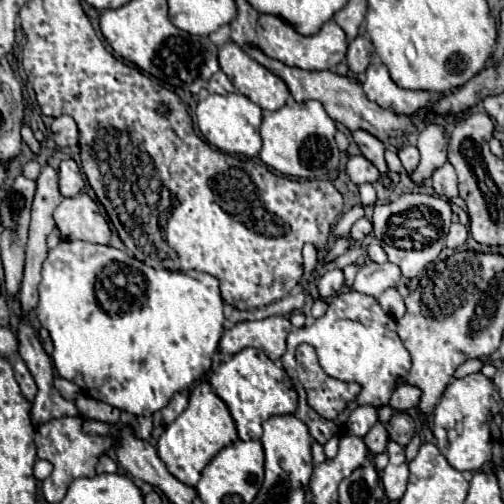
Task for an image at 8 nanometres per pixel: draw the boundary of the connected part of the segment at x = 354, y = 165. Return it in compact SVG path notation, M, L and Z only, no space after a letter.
M363 155L351 157L347 163L347 173L351 177L353 183L375 183L379 179L379 171L377 167L373 167L373 163L369 163Z

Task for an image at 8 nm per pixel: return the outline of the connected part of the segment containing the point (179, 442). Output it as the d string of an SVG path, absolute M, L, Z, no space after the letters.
M201 381L193 387L189 395L189 407L161 433L157 441L157 451L167 469L185 485L195 487L203 467L229 443L237 441L237 429L229 409L221 397L213 391L209 381Z

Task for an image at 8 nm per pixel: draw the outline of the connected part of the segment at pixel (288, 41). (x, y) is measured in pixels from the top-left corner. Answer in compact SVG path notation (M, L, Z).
M259 15L255 31L257 31L257 47L263 49L267 57L279 59L289 67L301 67L307 71L325 71L325 69L333 71L345 59L347 53L347 37L335 21L327 21L319 33L305 37L277 15Z

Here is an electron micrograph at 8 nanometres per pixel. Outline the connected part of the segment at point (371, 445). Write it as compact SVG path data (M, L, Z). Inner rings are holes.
M375 423L375 425L371 427L371 431L365 435L367 449L369 449L373 455L377 455L377 453L385 451L387 441L389 441L389 433L387 433L385 423Z

